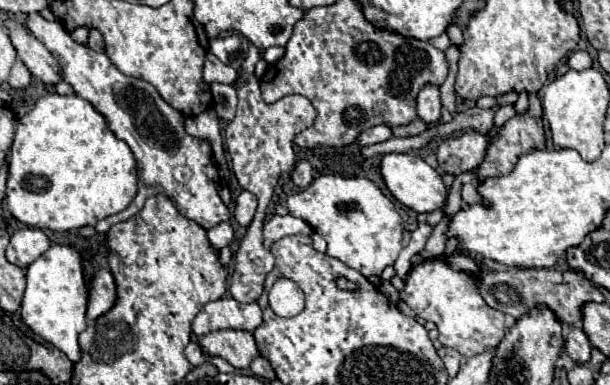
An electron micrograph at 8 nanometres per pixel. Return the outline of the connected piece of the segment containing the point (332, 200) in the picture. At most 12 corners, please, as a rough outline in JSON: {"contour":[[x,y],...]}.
{"contour":[[323,175],[287,211],[327,255],[381,275],[409,243],[397,205],[359,177]]}

